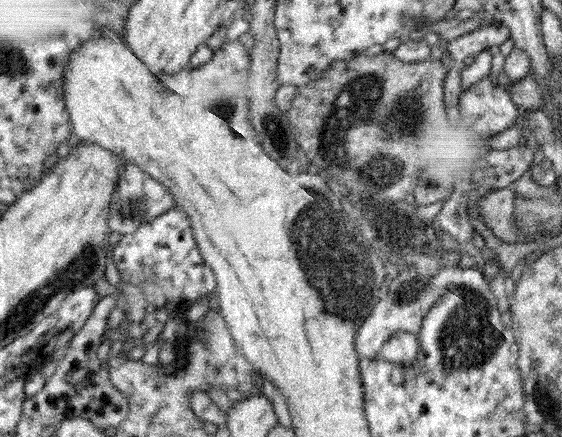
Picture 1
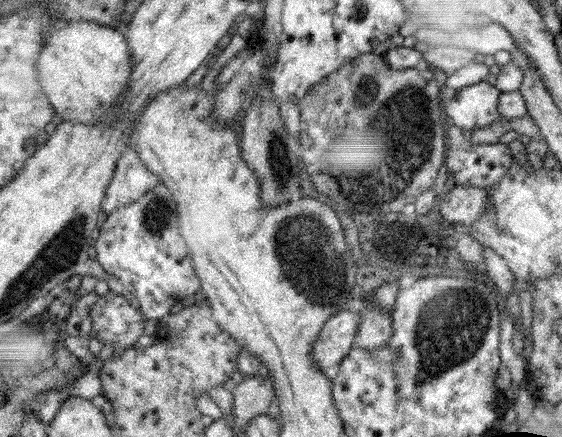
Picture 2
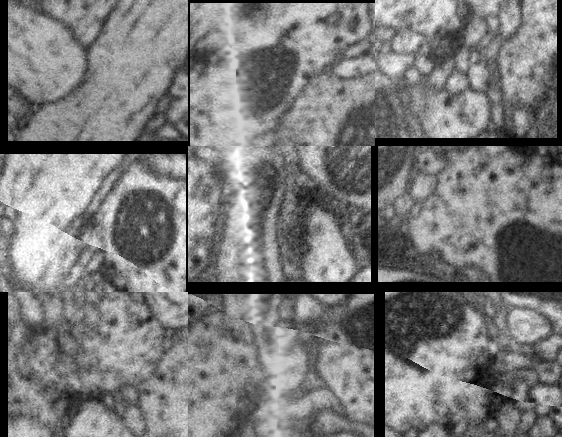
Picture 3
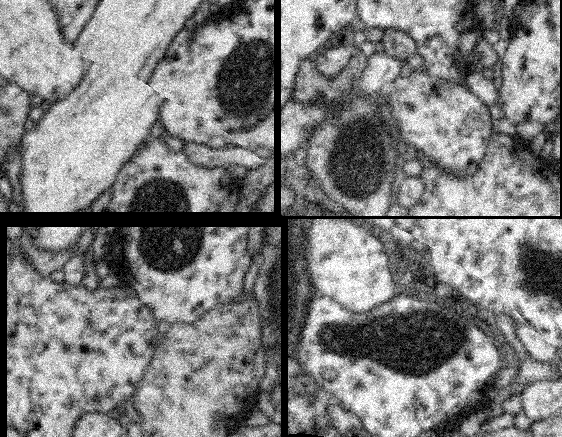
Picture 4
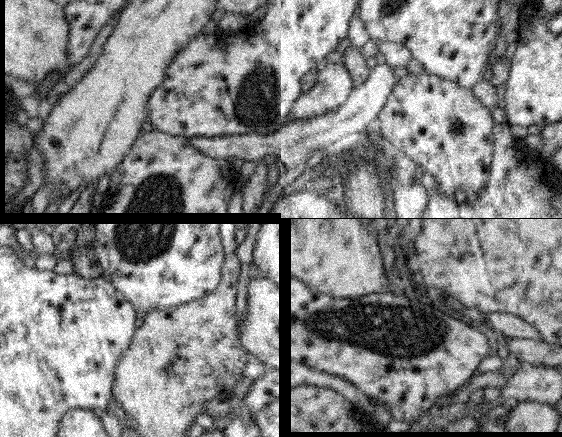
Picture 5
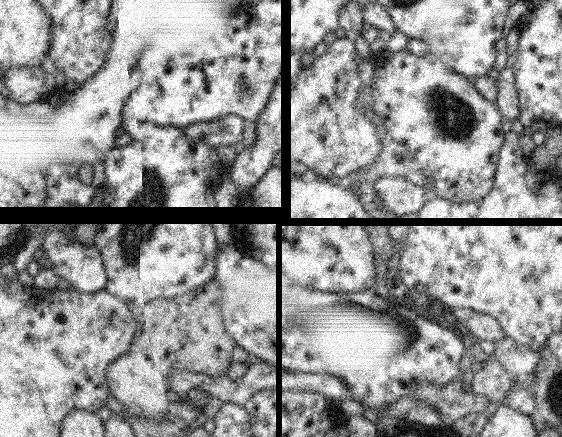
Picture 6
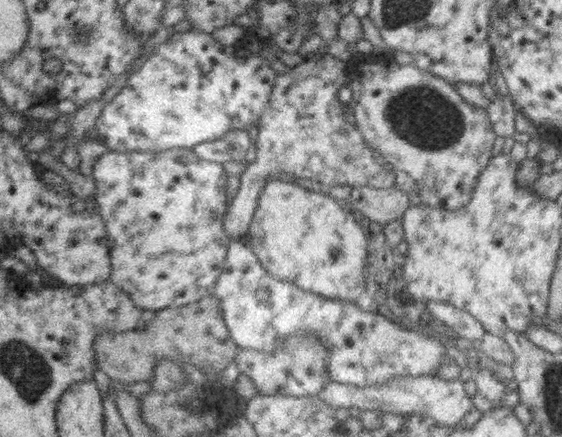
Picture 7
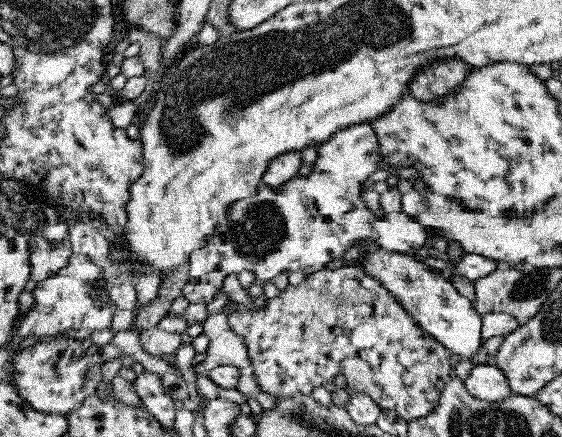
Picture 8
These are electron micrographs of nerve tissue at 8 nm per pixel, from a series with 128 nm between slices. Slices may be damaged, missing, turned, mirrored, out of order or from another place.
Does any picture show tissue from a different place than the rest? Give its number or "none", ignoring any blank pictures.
8

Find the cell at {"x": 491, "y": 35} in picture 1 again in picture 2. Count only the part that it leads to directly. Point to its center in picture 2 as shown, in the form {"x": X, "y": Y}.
{"x": 449, "y": 58}

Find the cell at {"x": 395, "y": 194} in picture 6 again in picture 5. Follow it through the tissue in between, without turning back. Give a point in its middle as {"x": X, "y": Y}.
{"x": 411, "y": 202}

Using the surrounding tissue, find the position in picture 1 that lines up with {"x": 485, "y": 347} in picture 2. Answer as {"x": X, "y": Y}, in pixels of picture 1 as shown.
{"x": 497, "y": 356}

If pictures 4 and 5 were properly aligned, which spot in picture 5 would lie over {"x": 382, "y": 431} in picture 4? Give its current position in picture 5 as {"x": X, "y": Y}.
{"x": 387, "y": 414}

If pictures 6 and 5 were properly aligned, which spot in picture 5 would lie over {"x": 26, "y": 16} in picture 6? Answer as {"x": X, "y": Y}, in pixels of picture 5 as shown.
{"x": 28, "y": 12}

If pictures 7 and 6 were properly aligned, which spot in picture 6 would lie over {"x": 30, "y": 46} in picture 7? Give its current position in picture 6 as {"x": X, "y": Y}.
{"x": 30, "y": 40}

